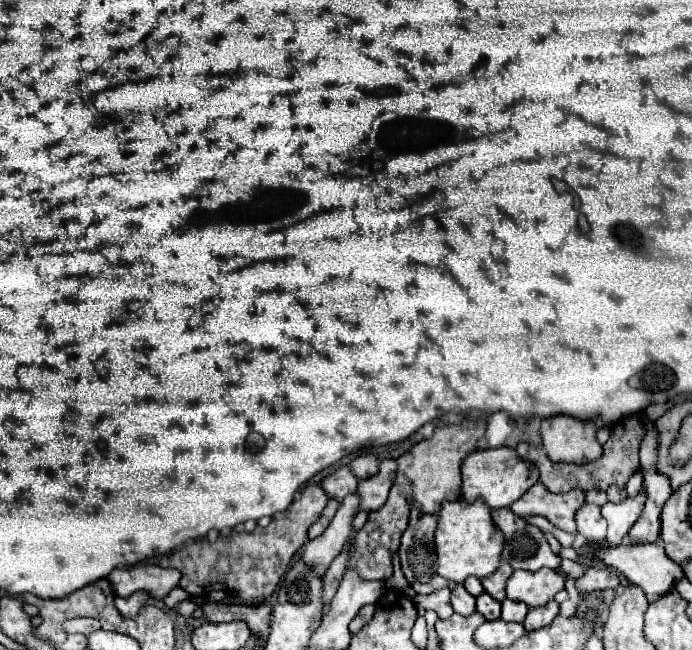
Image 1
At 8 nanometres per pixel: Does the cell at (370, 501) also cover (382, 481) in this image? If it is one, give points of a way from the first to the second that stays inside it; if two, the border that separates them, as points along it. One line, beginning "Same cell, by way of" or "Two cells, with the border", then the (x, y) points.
Same cell, by way of (366, 497)

